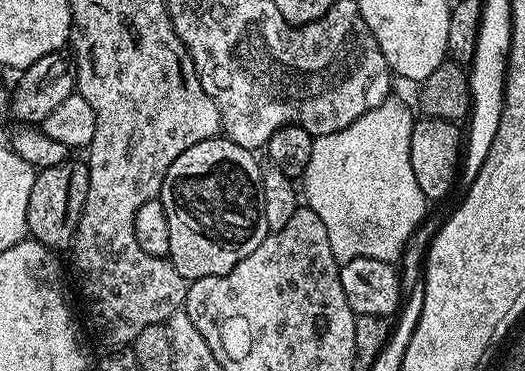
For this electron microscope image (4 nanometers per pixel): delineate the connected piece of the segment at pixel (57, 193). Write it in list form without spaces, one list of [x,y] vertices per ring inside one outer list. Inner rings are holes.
[[[69,161],[39,168],[34,189],[30,189],[30,205],[26,209],[28,235],[53,253],[67,252],[72,246],[73,237],[76,236],[89,185],[87,162]]]

